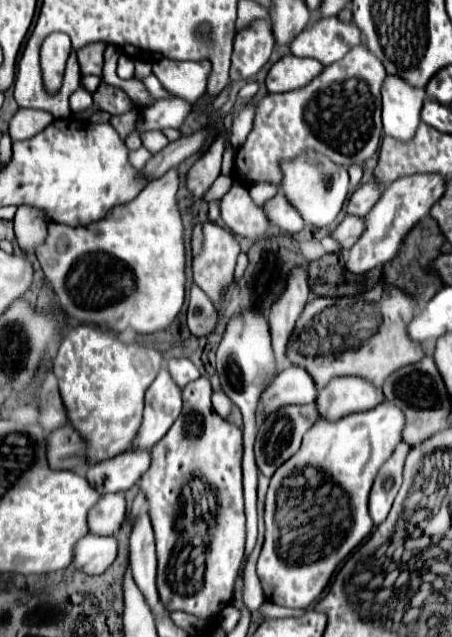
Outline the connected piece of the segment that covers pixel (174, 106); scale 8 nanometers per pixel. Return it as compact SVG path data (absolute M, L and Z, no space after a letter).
M179 97L159 99L149 111L143 111L137 121L137 131L161 131L165 127L179 129L189 115L191 105Z

